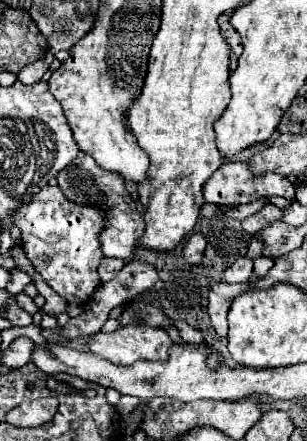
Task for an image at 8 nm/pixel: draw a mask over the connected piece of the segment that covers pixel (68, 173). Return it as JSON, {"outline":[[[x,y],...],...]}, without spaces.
{"outline":[[[82,154],[82,158],[76,158],[70,162],[70,166],[66,166],[60,174],[58,174],[58,186],[62,190],[62,194],[76,202],[76,204],[92,204],[98,206],[104,214],[104,228],[100,232],[100,244],[104,250],[104,256],[112,256],[112,258],[122,258],[124,262],[130,260],[132,252],[136,250],[136,242],[140,240],[142,232],[144,232],[144,220],[142,214],[138,212],[134,200],[130,198],[130,192],[126,190],[124,178],[120,178],[118,174],[100,168],[88,154]]]}

